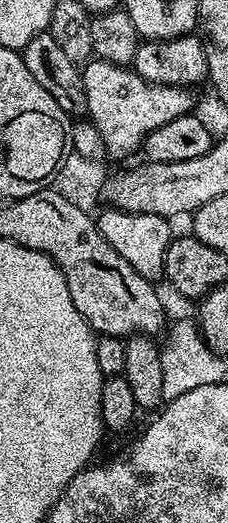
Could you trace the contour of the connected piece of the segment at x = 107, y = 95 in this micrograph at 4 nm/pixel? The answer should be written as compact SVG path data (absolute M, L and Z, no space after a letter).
M90 58L81 72L83 89L87 93L87 119L93 124L101 138L104 154L114 155L117 159L125 159L132 151L142 150L145 138L150 131L159 129L159 125L167 125L167 121L175 121L175 117L188 115L194 110L192 90L183 87L168 87L158 83L149 83L139 77L136 71L120 63L109 63L106 59Z

